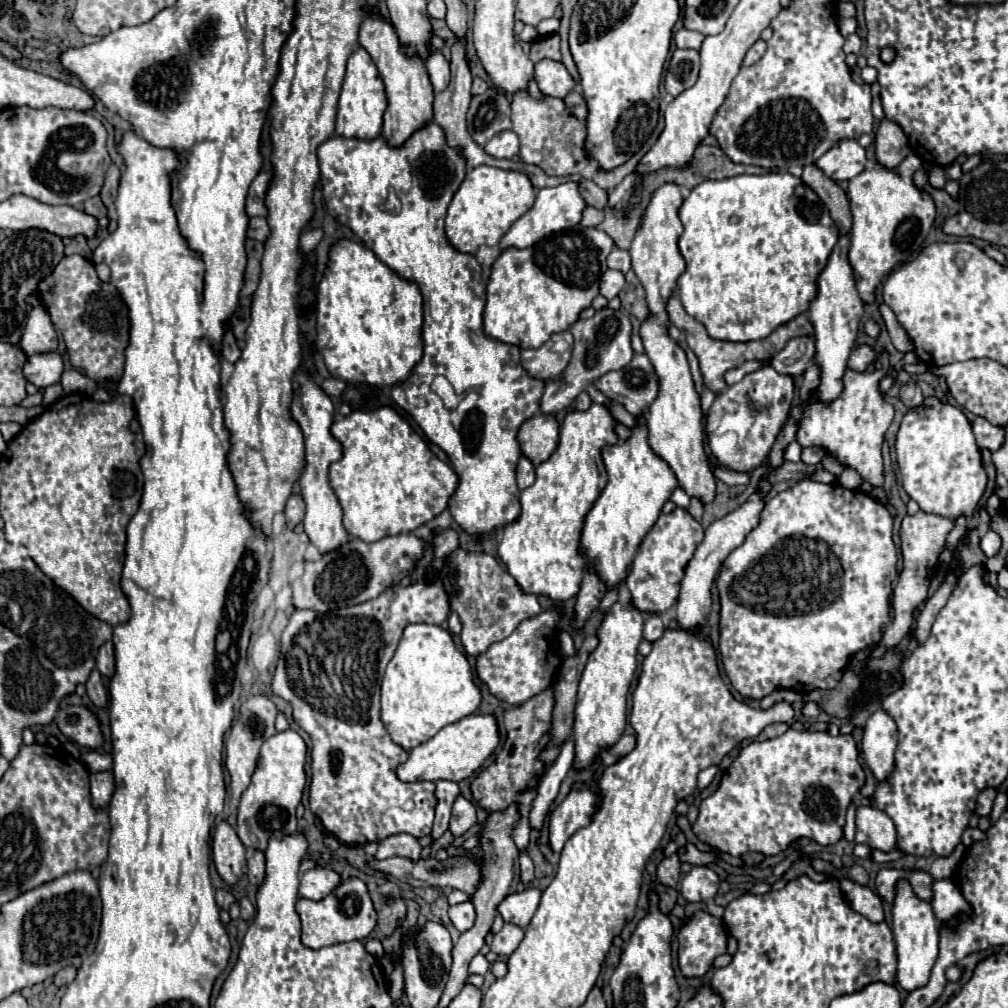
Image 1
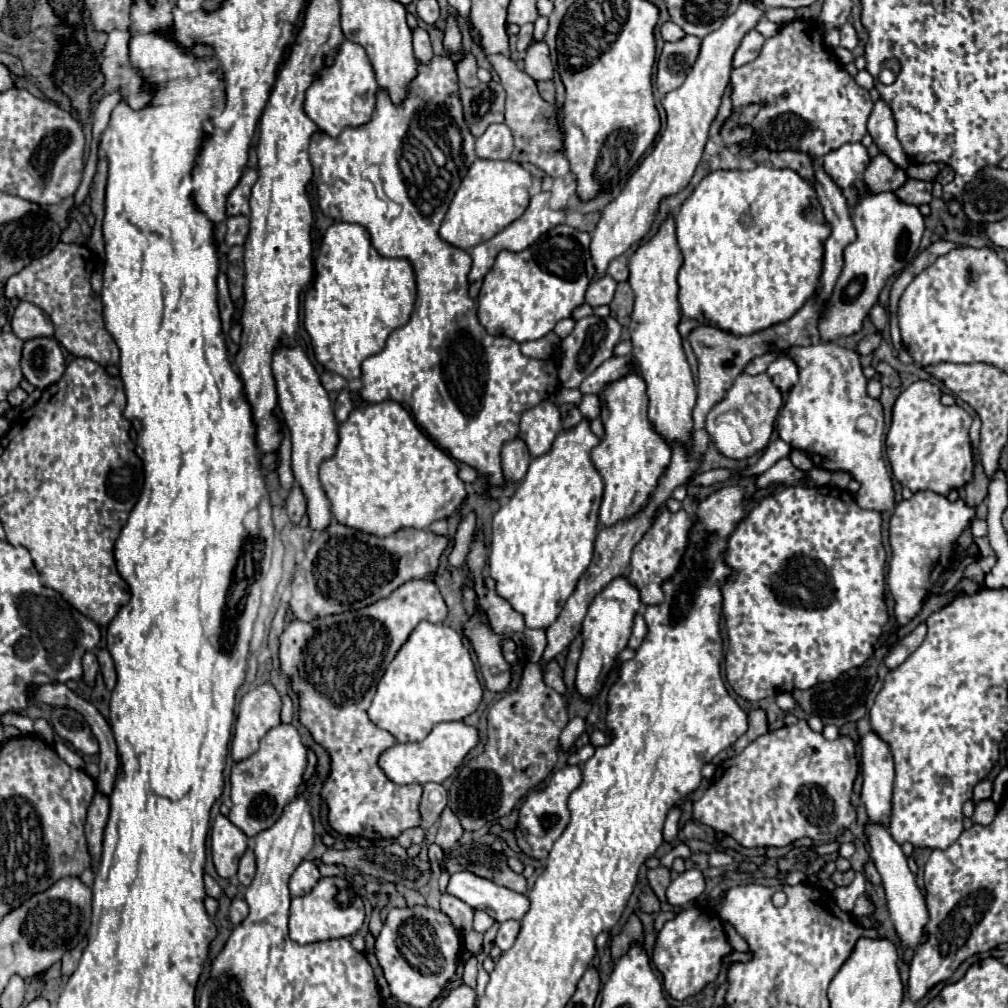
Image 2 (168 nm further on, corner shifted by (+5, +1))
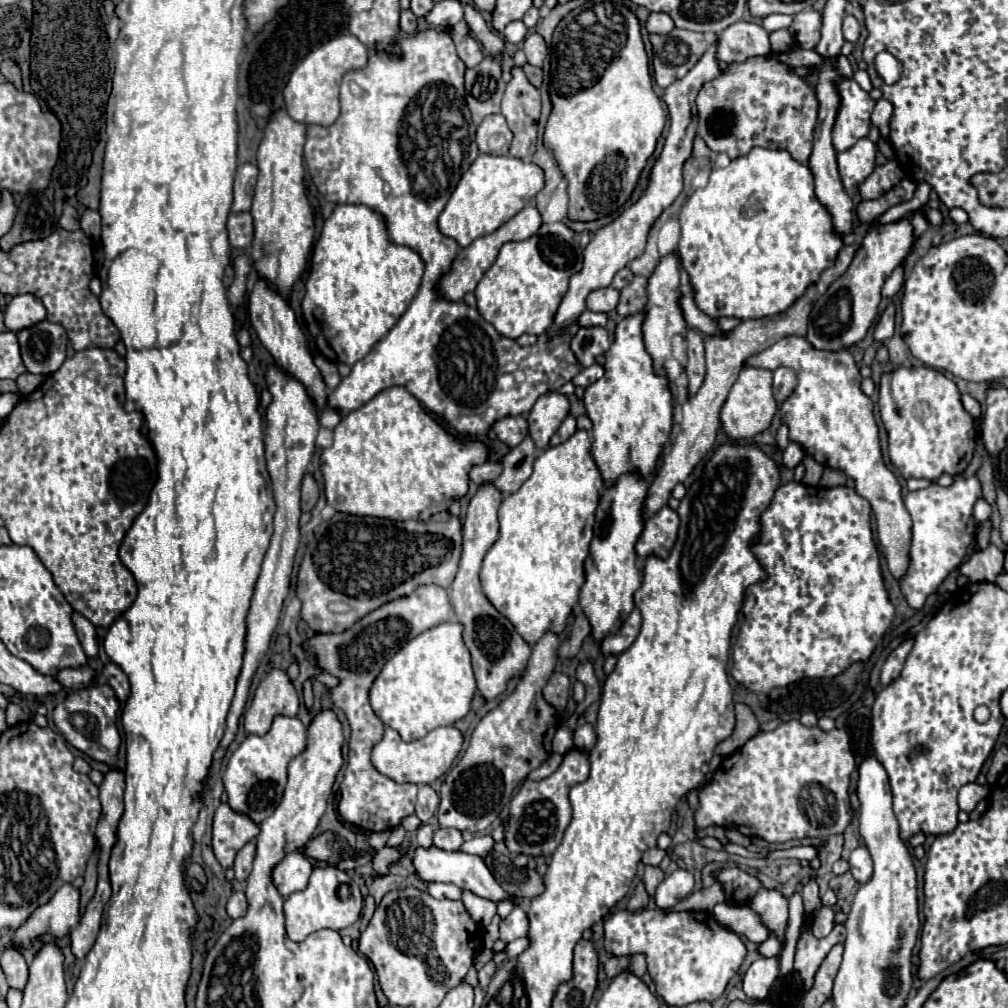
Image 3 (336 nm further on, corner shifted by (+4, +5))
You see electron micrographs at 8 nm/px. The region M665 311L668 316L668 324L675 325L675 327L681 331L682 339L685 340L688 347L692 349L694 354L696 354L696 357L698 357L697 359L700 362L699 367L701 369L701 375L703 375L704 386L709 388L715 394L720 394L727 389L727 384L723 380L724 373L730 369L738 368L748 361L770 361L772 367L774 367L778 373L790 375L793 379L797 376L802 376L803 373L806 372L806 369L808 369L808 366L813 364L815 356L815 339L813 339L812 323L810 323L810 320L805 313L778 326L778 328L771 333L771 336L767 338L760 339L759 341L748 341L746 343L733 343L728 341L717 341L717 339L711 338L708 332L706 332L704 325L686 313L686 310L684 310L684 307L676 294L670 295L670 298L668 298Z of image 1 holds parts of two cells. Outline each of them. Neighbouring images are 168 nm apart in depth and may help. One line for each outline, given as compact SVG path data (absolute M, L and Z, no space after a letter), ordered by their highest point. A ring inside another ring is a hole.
M676 294L670 295L666 303L665 311L668 316L668 324L675 325L681 331L682 339L685 340L688 347L694 351L700 362L701 375L703 375L704 386L709 388L715 394L720 394L727 389L727 384L723 380L724 373L730 369L738 368L748 361L766 361L769 362L780 350L785 347L789 339L801 337L804 335L813 336L812 323L805 313L794 317L787 323L778 326L771 336L760 339L759 341L748 341L746 343L733 343L728 341L717 341L711 338L706 332L704 325L696 321L686 313L684 307Z
M804 335L789 339L782 350L770 361L772 367L785 375L794 378L802 376L808 366L813 364L815 356L815 339Z

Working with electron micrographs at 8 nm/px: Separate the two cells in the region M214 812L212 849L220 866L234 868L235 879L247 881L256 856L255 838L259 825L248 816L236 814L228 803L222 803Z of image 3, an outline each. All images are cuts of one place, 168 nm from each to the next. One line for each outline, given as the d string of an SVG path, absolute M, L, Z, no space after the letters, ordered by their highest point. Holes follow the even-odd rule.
M222 803L214 812L212 849L220 866L233 868L236 854L248 842L255 841L259 825L248 816L236 814L228 803Z
M255 841L248 842L238 851L233 866L236 880L247 881L253 869L253 862L255 856Z

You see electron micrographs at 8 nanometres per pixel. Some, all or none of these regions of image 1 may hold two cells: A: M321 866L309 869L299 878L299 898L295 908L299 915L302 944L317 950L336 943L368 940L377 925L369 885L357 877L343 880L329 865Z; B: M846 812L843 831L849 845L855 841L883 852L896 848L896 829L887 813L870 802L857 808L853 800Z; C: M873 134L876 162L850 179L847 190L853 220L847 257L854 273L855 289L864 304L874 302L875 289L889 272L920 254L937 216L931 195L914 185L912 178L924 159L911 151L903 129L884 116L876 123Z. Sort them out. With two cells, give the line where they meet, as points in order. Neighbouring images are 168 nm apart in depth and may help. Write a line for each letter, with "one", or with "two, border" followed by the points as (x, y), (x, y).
A: two, border (342, 879), (328, 894), (318, 900), (299, 896)
B: two, border (856, 807), (854, 815), (855, 840)
C: two, border (912, 153), (908, 154), (891, 168), (876, 162)

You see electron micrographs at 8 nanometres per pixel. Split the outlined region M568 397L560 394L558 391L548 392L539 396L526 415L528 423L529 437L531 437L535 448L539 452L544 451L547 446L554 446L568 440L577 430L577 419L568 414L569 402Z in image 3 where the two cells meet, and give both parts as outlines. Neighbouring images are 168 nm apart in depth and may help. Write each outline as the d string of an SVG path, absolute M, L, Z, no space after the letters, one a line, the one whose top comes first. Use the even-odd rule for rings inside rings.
M558 391L548 392L539 396L530 413L526 415L529 437L539 452L549 446L552 436L569 416L568 400L567 396Z
M569 415L564 421L562 421L562 425L558 427L558 431L554 433L552 436L549 445L554 446L568 440L574 432L577 430L577 419L574 416Z

